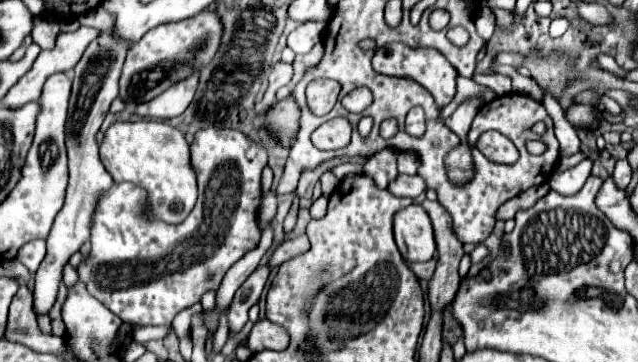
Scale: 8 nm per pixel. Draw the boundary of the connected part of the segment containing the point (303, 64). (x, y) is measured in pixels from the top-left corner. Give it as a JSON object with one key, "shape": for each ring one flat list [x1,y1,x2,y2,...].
{"shape":[[322,42,314,45,311,53,307,55,297,55,295,61,293,61,293,69,295,69,295,75,293,75,293,81,291,81,291,87,295,87,301,77,303,77,303,71,307,71,309,67,315,67,317,65,324,53,324,46]]}

